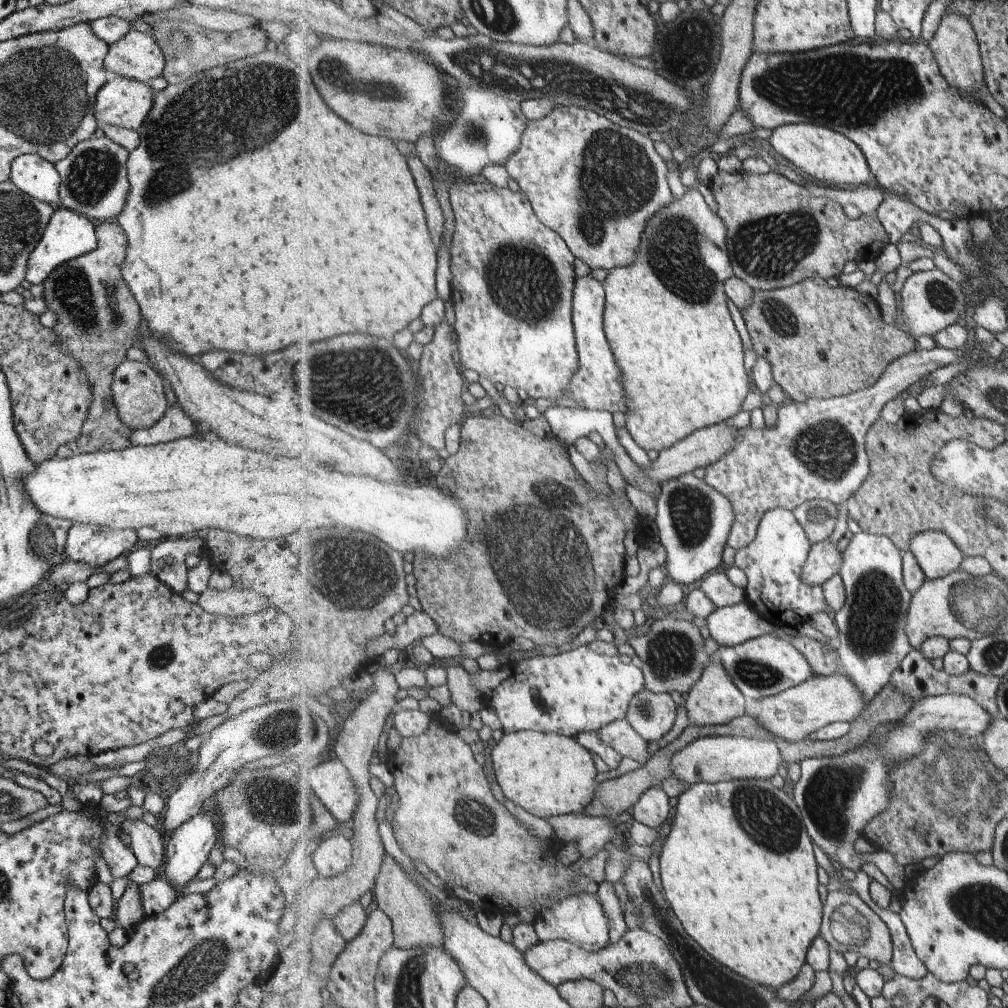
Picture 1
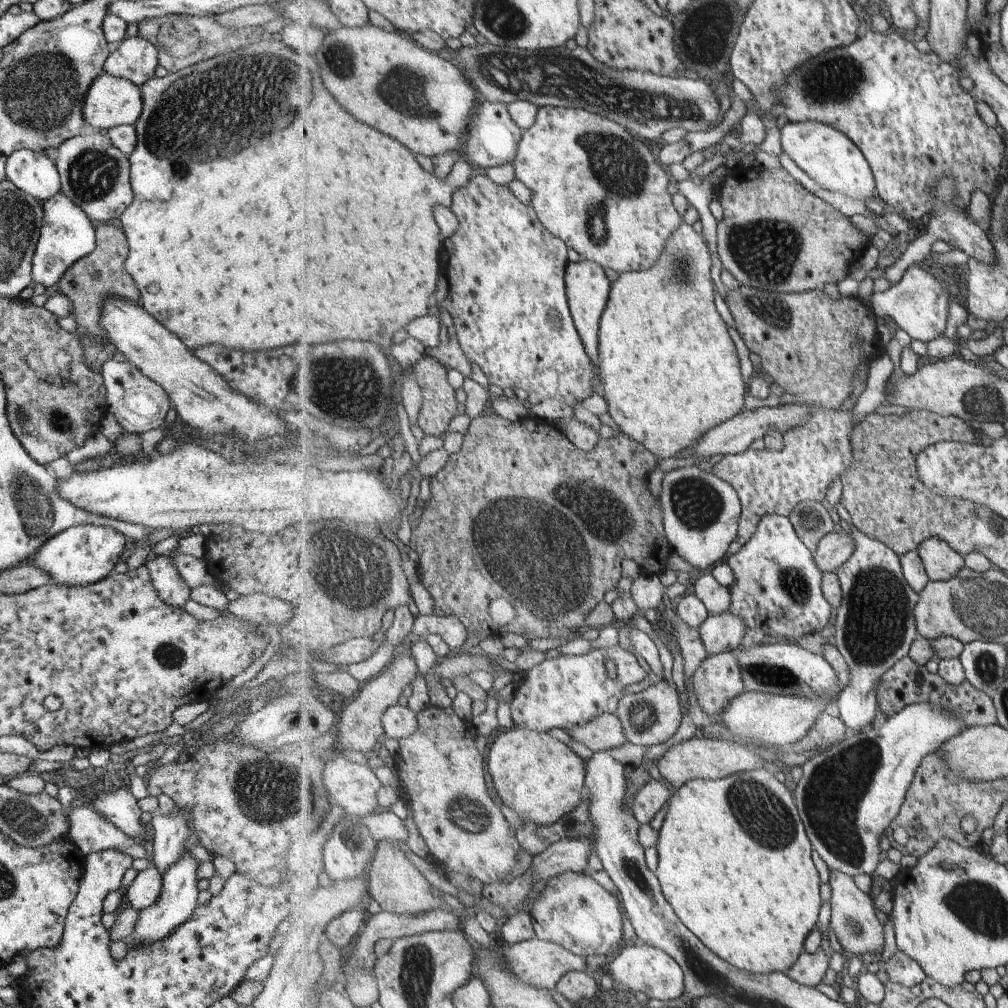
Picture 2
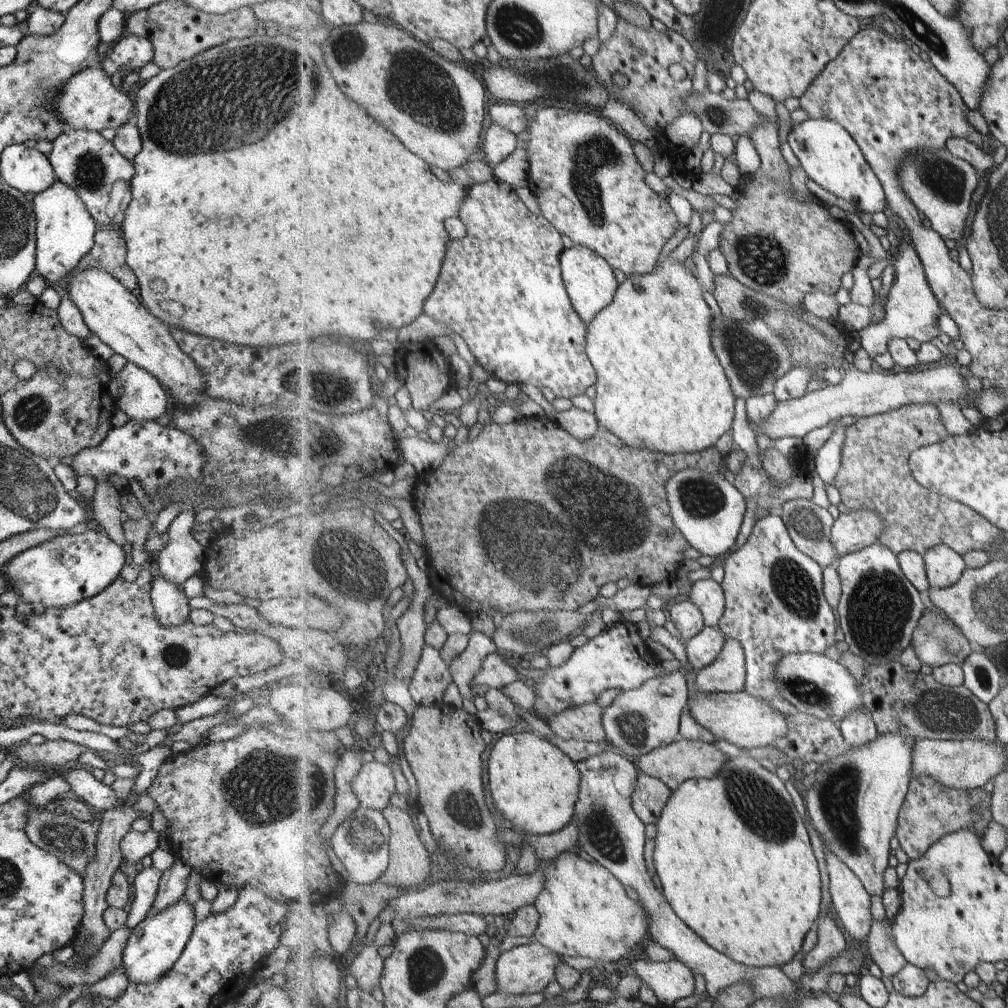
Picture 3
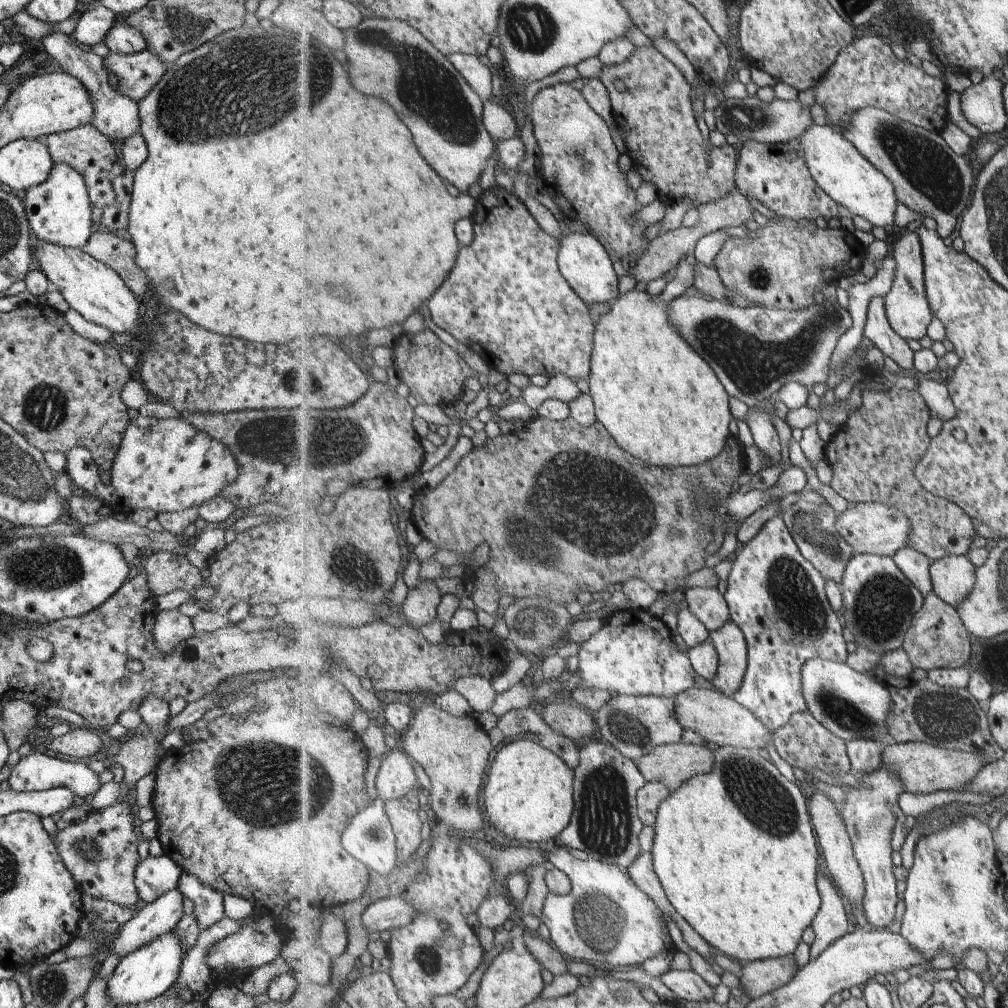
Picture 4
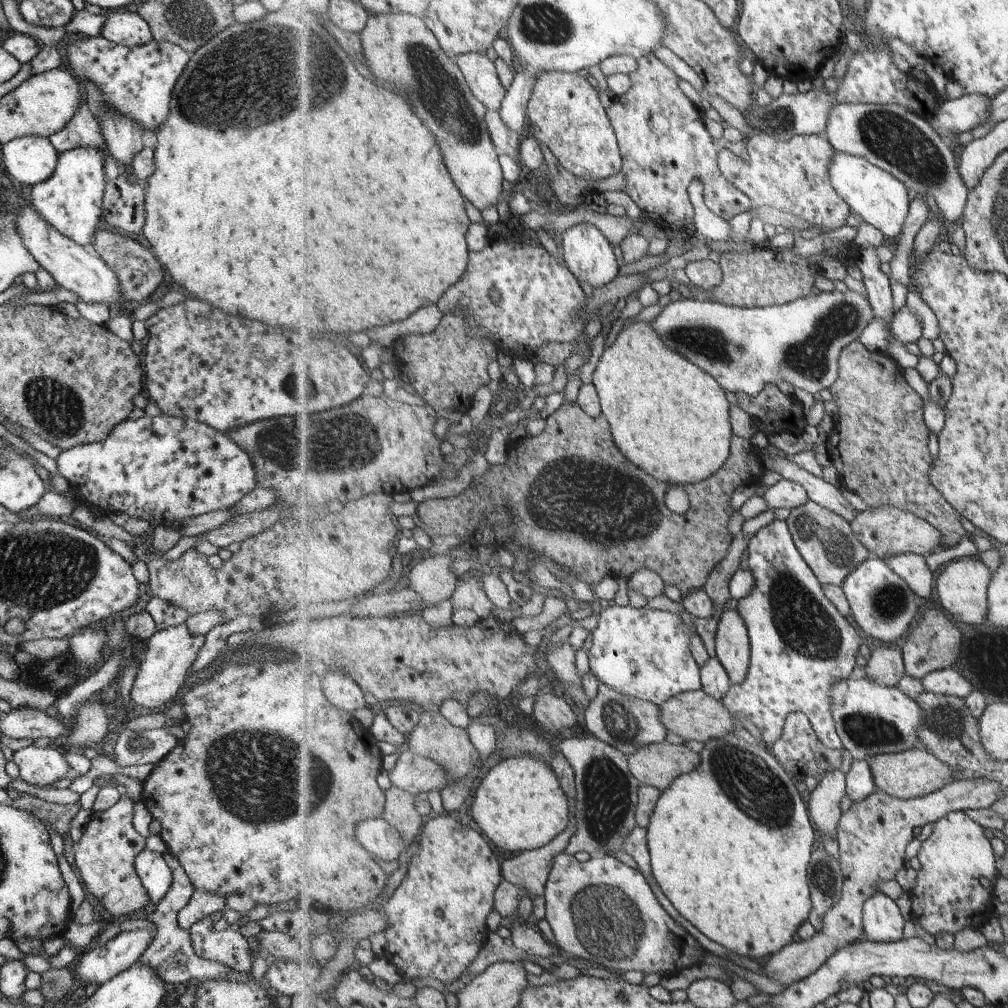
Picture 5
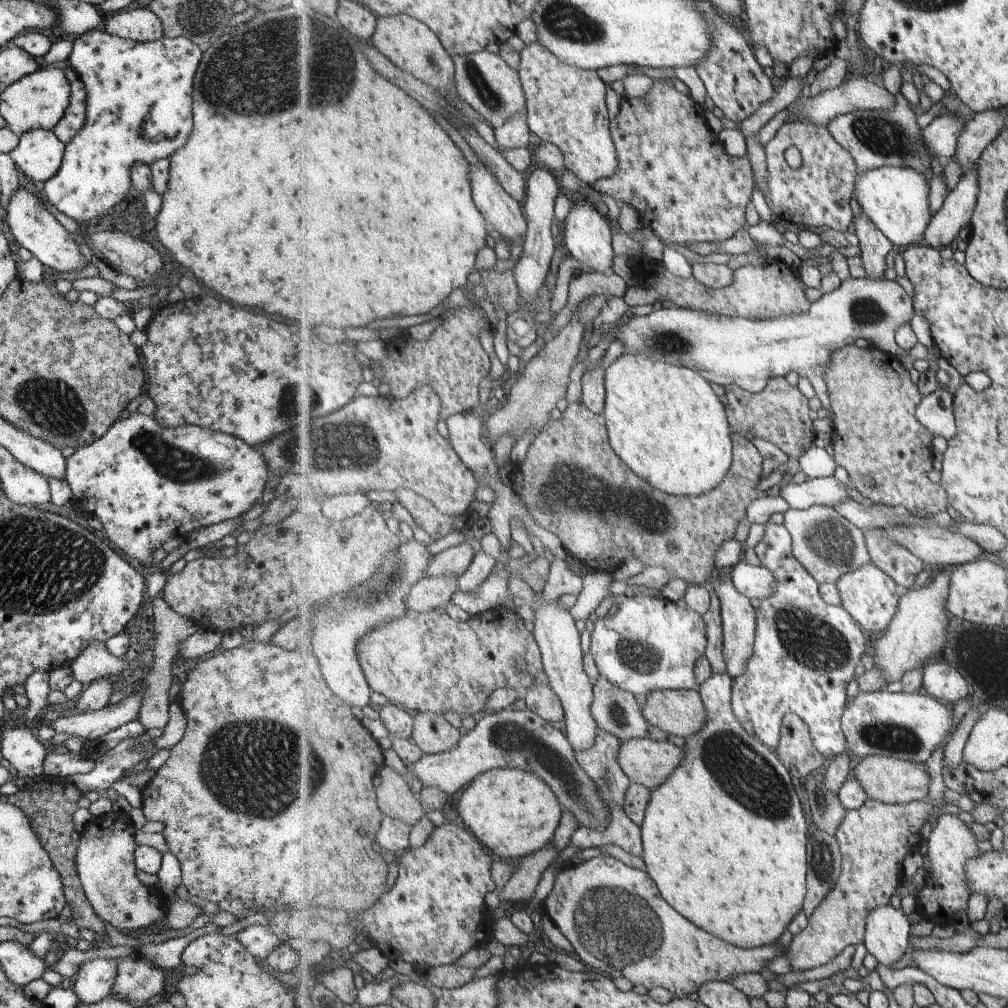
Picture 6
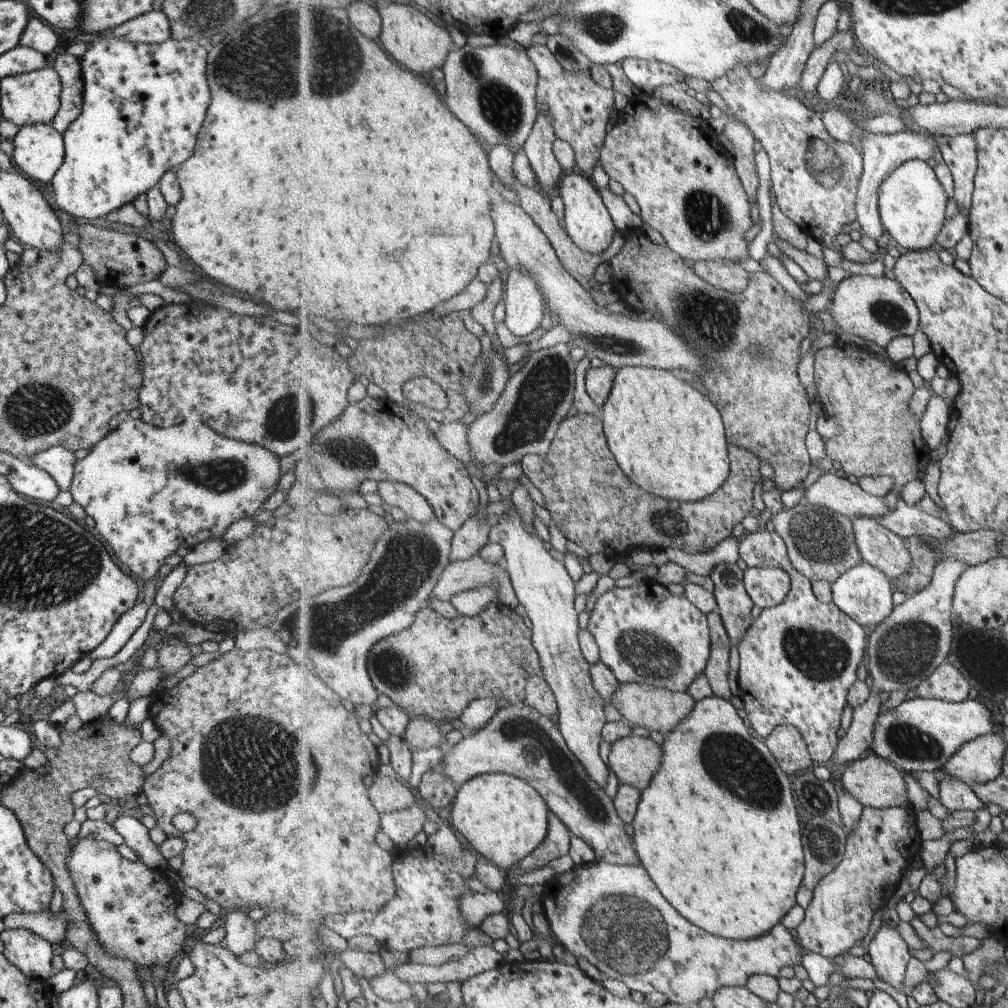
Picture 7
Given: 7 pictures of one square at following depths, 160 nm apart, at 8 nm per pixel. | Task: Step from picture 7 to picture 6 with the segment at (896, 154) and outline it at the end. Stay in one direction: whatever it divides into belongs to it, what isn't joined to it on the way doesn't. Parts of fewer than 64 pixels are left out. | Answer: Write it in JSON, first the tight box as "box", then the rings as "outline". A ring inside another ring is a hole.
{"box":[854,117,967,279],"outline":[[[954,117],[935,118],[922,130],[922,138],[929,152],[942,161],[953,159],[960,132],[965,124],[967,123]],[[862,207],[861,213],[854,216],[854,232],[859,238],[860,257],[867,276],[872,279],[884,279],[887,270],[885,258],[895,245]]]}

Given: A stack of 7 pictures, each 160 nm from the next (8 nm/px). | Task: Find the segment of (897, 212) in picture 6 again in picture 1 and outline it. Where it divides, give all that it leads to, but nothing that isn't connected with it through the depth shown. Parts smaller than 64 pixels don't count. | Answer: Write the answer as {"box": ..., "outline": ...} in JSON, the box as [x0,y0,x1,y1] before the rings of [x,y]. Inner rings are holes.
{"box":[768,123,871,186],"outline":[[[791,123],[777,127],[768,140],[783,158],[799,170],[812,176],[817,184],[830,182],[834,186],[861,186],[871,180],[871,169],[862,149],[854,140],[835,129],[815,123]]]}

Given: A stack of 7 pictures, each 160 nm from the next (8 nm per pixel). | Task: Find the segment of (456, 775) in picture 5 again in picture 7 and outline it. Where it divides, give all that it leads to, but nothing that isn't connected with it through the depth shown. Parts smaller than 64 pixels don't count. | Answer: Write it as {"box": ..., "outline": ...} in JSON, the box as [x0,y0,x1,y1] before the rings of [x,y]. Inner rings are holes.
{"box":[403,717,446,750],"outline":[[[414,717],[410,720],[403,737],[418,750],[442,748],[446,735],[437,728],[438,725],[439,722],[435,722],[429,717]]]}

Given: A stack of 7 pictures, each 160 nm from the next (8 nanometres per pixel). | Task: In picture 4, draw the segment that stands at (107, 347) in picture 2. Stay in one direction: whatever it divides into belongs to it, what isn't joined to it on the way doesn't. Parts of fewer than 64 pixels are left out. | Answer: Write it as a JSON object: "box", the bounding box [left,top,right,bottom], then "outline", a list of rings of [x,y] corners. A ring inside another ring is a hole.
{"box":[80,232,149,299],"outline":[[[92,232],[80,249],[111,267],[135,298],[140,299],[145,294],[149,287],[148,278],[135,264],[136,250],[130,241],[116,236],[114,232]]]}

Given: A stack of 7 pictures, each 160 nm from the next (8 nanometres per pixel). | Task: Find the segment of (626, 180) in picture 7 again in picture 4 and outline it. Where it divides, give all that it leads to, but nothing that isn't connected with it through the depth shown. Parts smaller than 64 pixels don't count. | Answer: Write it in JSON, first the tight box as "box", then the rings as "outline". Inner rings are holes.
{"box":[599,47,739,206],"outline":[[[639,47],[636,54],[623,64],[603,66],[599,78],[607,85],[612,100],[612,109],[633,159],[633,169],[645,182],[651,182],[657,189],[658,198],[665,204],[675,200],[692,200],[693,206],[710,205],[733,193],[735,187],[735,161],[739,146],[725,143],[723,147],[713,146],[710,138],[703,138],[697,126],[696,112],[691,106],[691,84],[679,72],[679,68],[669,62],[659,50]],[[615,80],[621,80],[626,90],[619,92]]]}

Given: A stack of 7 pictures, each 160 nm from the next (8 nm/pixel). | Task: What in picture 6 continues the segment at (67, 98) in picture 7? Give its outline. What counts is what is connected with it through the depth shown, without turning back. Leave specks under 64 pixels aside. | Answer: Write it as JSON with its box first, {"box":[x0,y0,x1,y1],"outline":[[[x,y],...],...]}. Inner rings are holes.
{"box":[52,66,86,144],"outline":[[[65,66],[63,74],[70,84],[70,95],[63,116],[60,116],[52,131],[57,140],[65,144],[83,126],[86,94],[82,82],[72,68]]]}

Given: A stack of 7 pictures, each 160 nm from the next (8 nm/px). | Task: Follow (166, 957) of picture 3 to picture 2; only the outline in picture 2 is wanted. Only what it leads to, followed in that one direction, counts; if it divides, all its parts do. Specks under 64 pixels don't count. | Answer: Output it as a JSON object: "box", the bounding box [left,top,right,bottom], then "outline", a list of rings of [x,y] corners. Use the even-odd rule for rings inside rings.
{"box":[125,850,198,951],"outline":[[[184,850],[180,859],[161,875],[162,885],[159,896],[154,903],[138,911],[138,917],[132,930],[132,937],[125,941],[127,950],[135,951],[136,948],[138,949],[142,945],[159,943],[171,936],[171,933],[191,916],[193,909],[198,905],[198,880],[195,878],[195,869],[198,863]]]}

